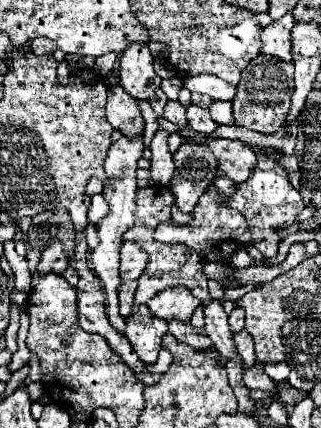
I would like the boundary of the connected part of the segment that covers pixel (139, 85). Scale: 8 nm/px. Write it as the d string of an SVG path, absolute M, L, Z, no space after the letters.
M146 43L130 45L120 59L120 85L128 95L140 101L148 101L154 89L160 87L160 77L152 67L152 53Z

